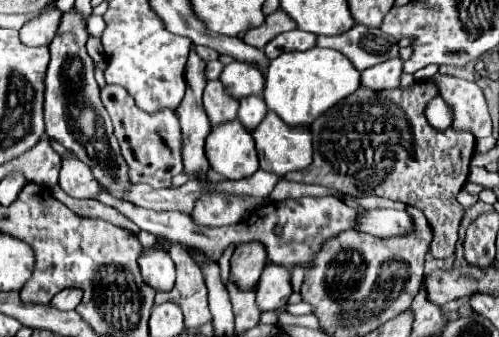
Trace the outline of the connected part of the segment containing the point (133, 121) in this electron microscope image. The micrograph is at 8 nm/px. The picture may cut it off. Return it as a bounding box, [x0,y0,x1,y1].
[101,84,183,188]

